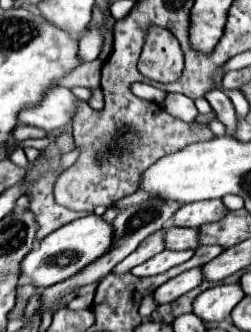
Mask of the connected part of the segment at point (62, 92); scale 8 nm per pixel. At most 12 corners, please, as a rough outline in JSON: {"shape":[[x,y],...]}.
{"shape":[[54,87],[38,107],[20,111],[24,125],[44,131],[72,123],[80,99]]}

